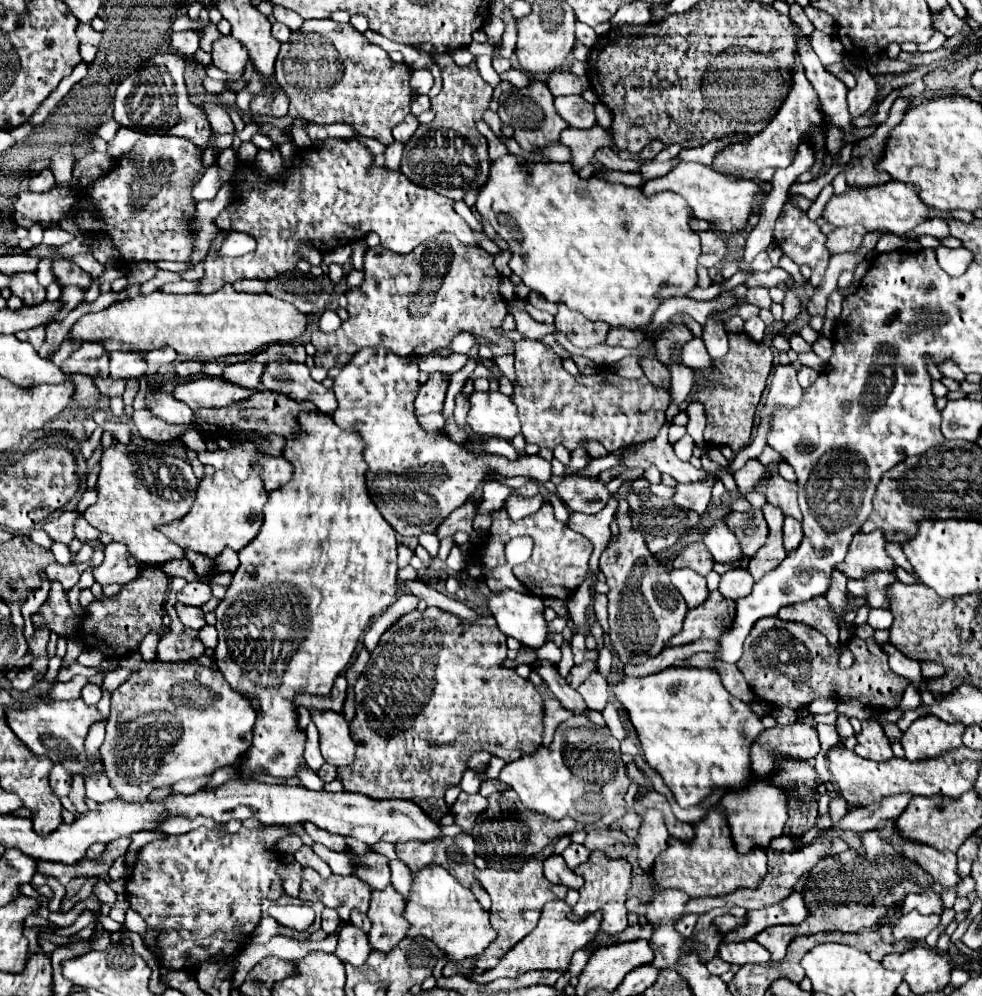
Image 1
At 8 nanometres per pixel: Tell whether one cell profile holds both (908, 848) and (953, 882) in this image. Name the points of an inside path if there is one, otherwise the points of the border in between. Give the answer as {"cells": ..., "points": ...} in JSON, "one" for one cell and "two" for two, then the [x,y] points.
{"cells":"one","points":[[933,867]]}

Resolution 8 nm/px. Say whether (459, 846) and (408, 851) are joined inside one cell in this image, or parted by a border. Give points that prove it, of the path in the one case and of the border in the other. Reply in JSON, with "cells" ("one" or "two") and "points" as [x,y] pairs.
{"cells":"one","points":[[449,847],[416,855]]}

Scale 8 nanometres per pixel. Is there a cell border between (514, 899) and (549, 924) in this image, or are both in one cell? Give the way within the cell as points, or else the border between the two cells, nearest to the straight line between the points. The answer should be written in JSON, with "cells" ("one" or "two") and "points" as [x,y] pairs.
{"cells":"two","points":[[482,974],[492,970],[515,944],[518,944],[537,927],[540,913],[547,902],[564,899]]}

